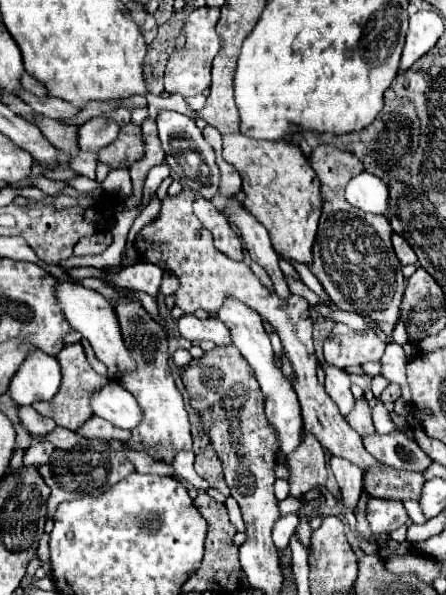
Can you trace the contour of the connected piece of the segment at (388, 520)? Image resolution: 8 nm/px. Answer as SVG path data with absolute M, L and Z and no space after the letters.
M370 498L365 505L365 517L371 525L371 531L375 535L391 533L407 523L409 515L401 501L389 501L389 499Z

